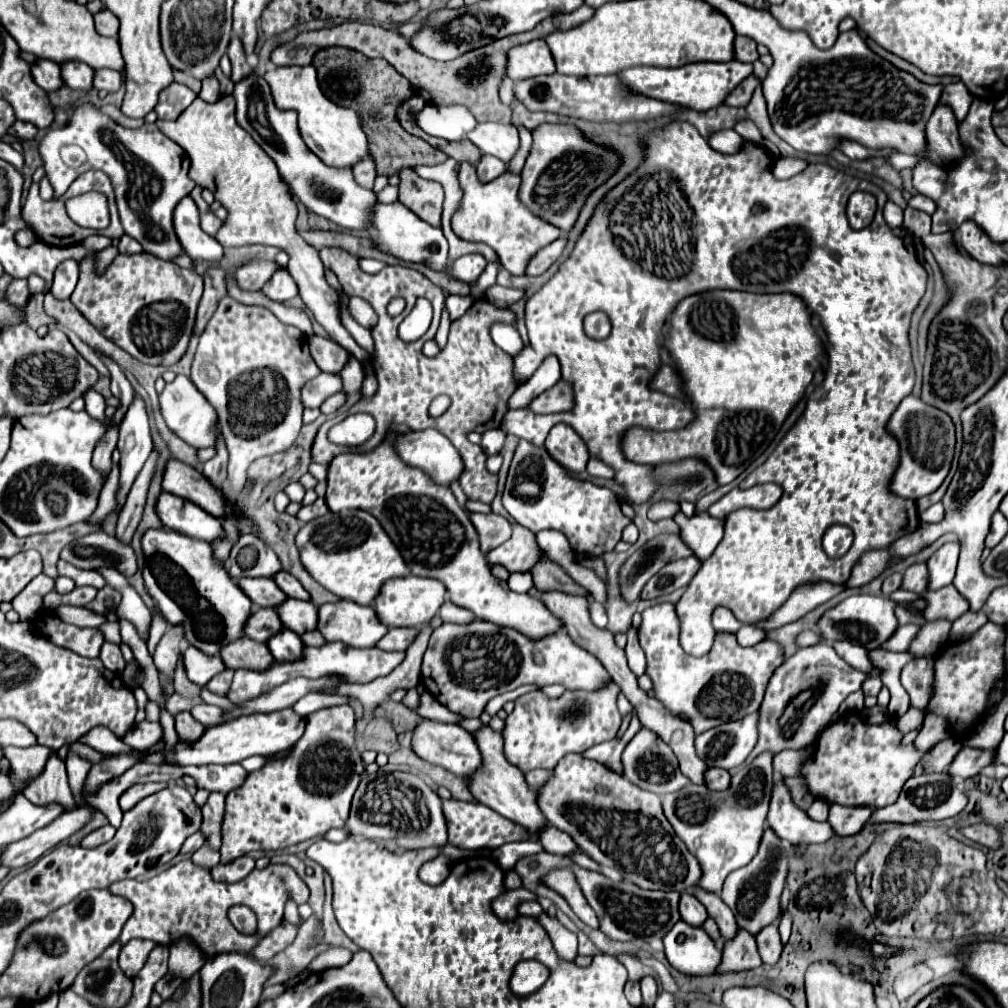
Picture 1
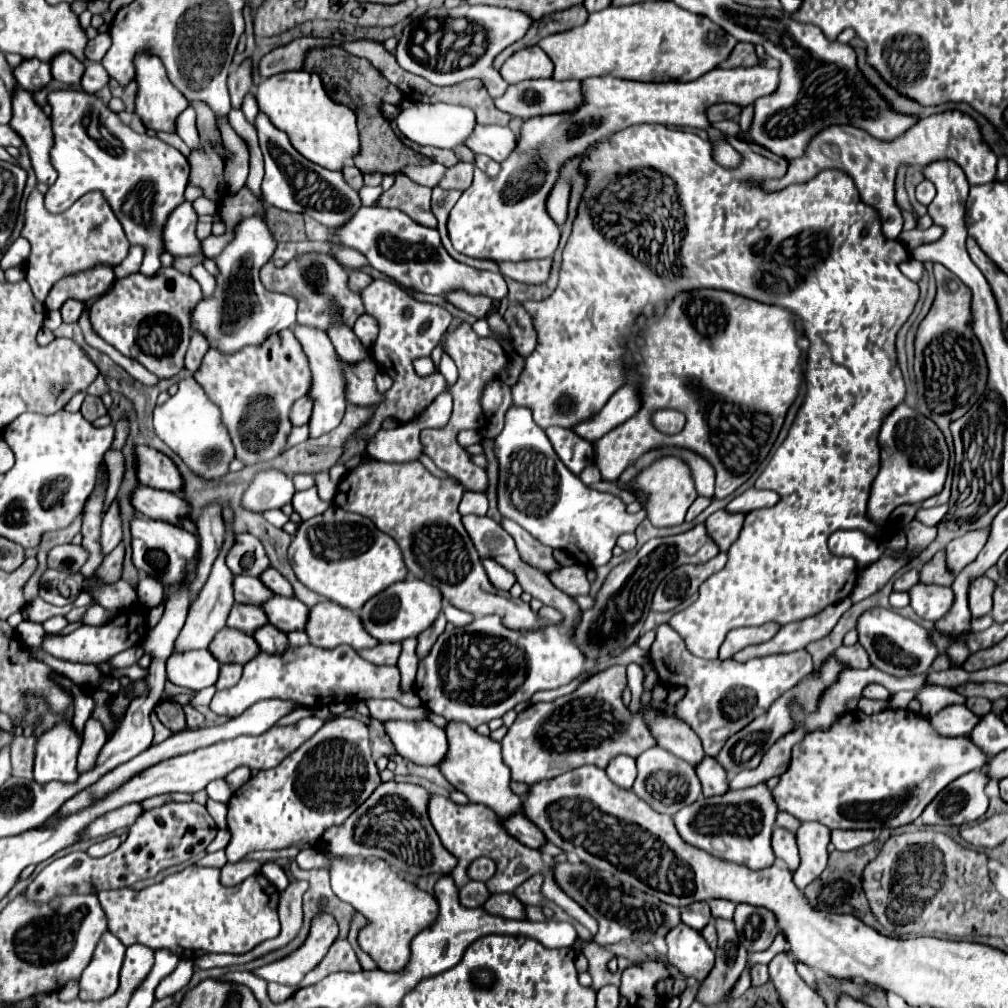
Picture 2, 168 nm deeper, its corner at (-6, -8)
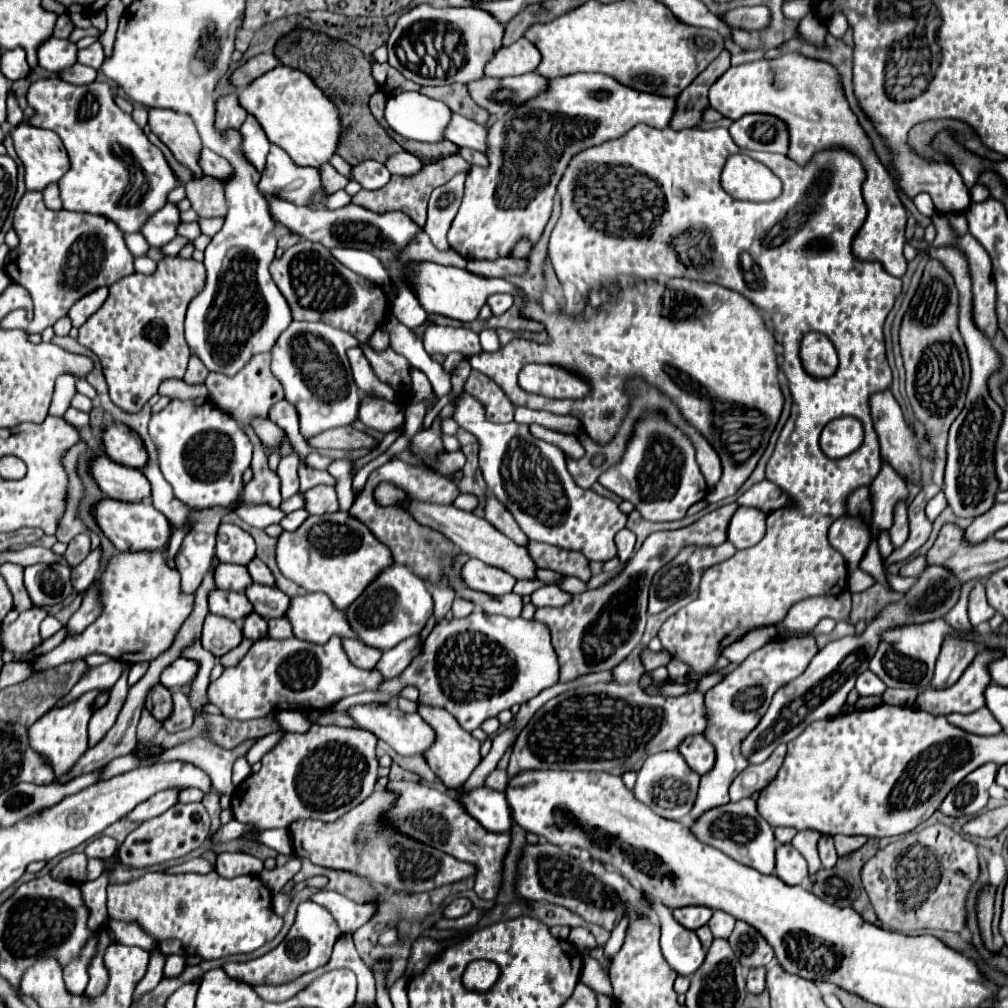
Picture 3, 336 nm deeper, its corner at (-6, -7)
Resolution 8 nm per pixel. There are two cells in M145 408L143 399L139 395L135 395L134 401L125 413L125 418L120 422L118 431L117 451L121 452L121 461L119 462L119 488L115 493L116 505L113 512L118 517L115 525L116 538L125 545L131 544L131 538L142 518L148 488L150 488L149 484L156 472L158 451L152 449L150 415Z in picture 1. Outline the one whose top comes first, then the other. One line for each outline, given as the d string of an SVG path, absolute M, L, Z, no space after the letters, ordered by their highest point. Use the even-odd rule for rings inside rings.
M135 395L134 401L125 413L125 418L120 422L117 451L121 452L121 461L119 462L119 488L117 488L117 492L115 493L116 505L113 511L115 515L119 513L121 507L125 505L133 482L137 479L137 475L143 469L145 461L147 461L153 451L152 435L149 425L150 415L146 412L145 408L143 399L139 395Z
M153 450L147 461L145 461L143 469L137 475L137 479L133 482L125 505L116 514L118 520L115 525L115 535L121 544L131 544L131 538L133 538L142 518L143 508L145 507L146 497L148 496L148 488L150 488L149 484L156 472L157 458L158 451Z

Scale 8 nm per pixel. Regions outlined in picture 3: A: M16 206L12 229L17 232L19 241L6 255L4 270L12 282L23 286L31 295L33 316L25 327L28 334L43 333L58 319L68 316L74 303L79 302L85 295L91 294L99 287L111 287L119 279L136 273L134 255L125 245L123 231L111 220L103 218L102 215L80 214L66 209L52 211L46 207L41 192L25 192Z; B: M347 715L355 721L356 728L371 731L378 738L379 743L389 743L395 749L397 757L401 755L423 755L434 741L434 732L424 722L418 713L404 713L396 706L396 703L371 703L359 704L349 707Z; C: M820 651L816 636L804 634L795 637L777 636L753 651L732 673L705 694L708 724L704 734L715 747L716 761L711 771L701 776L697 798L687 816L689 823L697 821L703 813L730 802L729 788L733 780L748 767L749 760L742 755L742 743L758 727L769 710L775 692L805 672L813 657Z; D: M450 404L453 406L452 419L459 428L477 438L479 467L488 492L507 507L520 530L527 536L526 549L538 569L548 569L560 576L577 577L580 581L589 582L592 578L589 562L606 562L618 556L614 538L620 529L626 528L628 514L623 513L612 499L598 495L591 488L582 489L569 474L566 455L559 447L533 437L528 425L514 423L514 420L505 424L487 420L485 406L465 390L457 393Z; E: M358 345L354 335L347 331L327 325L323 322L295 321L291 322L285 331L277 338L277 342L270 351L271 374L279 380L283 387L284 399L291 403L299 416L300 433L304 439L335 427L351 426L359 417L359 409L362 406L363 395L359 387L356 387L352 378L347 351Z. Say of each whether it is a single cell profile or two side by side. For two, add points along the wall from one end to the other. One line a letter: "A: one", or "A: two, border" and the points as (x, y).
A: one
B: one
C: one
D: two, border (528, 540), (531, 539), (546, 542), (560, 548), (578, 550), (590, 561)
E: one

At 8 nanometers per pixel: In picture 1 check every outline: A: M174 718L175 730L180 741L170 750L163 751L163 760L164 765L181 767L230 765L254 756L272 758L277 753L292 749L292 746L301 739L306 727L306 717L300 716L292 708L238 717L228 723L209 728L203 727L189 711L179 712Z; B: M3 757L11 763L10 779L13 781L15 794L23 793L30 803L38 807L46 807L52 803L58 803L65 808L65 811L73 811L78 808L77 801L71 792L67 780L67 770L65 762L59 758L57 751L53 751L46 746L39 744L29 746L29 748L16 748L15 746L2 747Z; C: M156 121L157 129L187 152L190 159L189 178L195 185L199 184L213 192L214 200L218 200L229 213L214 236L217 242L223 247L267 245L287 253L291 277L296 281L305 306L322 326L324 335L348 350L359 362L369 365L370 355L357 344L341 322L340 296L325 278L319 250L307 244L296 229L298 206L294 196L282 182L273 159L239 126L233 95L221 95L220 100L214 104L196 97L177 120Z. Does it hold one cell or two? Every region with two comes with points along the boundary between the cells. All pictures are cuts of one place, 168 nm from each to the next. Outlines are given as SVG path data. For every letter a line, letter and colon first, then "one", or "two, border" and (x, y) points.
A: two, border (206, 728), (198, 738), (191, 741), (180, 741)
B: two, border (53, 751), (46, 759), (40, 774), (23, 789), (23, 792)
C: one

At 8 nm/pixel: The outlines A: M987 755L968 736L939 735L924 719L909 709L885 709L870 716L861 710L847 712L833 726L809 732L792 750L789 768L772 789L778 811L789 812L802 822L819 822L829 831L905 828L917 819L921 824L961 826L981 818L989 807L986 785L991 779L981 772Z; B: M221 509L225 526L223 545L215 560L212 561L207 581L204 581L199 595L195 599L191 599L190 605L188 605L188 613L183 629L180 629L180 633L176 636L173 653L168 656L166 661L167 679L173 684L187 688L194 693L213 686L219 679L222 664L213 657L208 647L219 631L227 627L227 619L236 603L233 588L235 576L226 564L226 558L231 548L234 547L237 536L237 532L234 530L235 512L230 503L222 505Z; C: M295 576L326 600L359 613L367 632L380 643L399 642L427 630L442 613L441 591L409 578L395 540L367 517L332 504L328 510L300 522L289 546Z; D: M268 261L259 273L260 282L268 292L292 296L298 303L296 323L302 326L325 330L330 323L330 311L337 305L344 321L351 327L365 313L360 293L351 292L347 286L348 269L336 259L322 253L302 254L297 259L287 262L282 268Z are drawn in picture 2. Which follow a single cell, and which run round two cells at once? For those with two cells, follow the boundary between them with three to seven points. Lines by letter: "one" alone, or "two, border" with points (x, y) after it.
A: two, border (979, 770), (973, 769), (955, 777), (915, 818)
B: two, border (207, 649), (197, 648), (184, 652), (173, 652)
C: two, border (408, 578), (391, 583), (368, 600), (360, 608), (359, 613)
D: one

